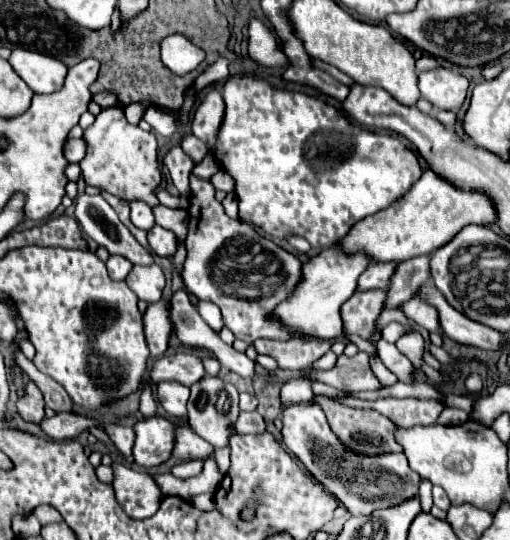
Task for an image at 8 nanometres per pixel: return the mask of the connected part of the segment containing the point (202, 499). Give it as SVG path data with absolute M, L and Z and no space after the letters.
M198 494L198 496L192 496L188 502L192 502L196 508L200 510L212 510L214 508L214 500L212 500L212 494Z

